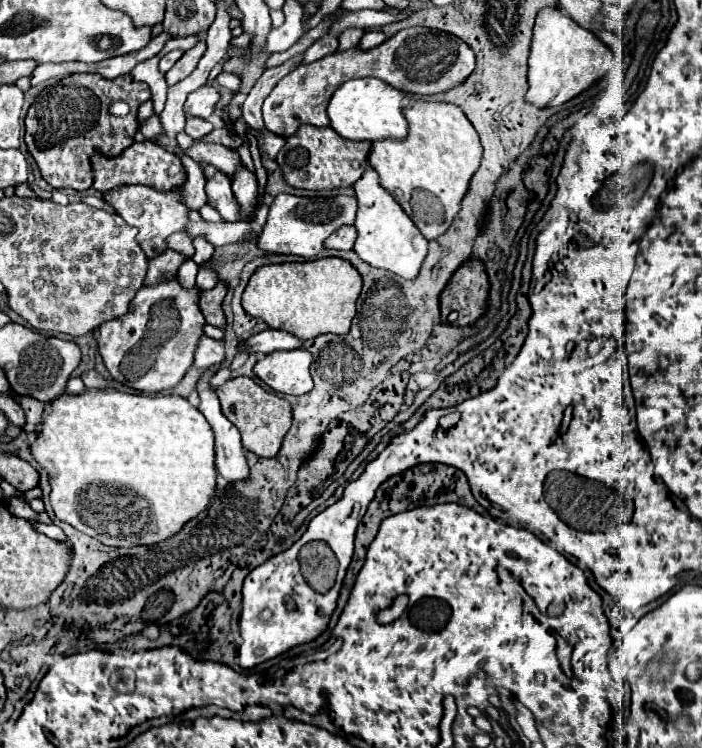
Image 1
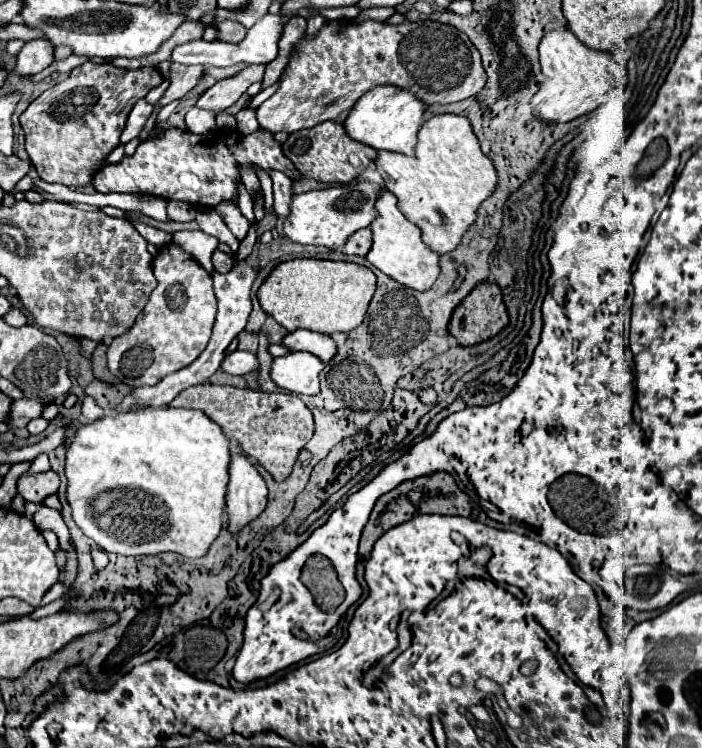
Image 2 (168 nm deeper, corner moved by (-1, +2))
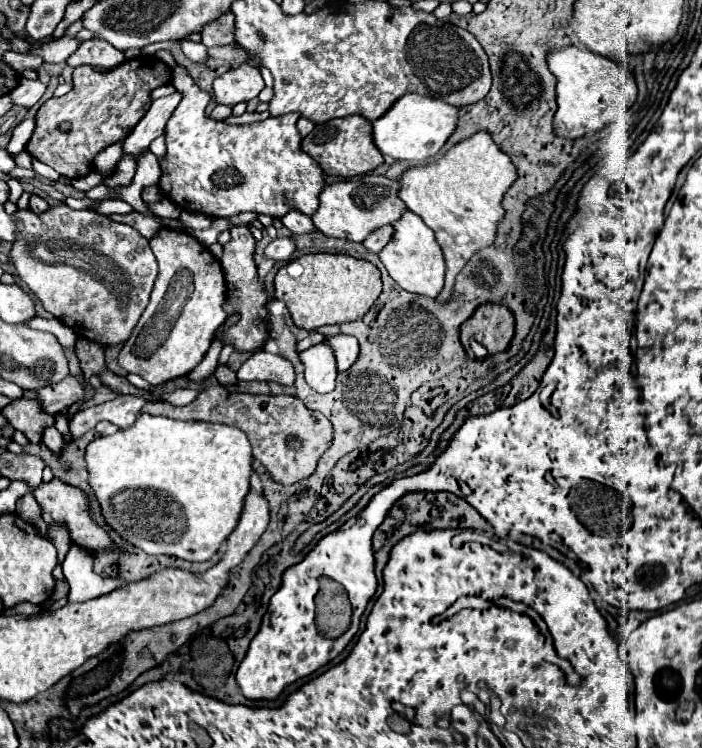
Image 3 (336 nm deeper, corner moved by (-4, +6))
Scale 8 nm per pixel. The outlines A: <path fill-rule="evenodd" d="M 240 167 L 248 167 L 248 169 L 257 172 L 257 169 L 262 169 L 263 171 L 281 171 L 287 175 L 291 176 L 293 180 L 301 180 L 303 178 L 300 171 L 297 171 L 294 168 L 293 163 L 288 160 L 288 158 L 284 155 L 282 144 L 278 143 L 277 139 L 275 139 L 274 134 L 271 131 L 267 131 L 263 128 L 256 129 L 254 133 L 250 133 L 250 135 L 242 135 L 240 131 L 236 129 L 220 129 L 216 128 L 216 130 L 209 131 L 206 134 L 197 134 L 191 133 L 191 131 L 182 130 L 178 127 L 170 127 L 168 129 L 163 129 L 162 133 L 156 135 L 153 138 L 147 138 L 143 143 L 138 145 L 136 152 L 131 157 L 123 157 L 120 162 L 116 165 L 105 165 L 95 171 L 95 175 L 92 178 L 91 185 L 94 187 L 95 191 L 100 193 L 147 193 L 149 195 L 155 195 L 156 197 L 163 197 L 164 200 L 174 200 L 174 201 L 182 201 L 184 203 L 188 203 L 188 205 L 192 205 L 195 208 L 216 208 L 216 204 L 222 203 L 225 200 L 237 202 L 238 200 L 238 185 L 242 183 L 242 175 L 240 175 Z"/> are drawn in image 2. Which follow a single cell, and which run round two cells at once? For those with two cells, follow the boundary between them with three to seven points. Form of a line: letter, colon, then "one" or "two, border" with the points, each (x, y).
A: one

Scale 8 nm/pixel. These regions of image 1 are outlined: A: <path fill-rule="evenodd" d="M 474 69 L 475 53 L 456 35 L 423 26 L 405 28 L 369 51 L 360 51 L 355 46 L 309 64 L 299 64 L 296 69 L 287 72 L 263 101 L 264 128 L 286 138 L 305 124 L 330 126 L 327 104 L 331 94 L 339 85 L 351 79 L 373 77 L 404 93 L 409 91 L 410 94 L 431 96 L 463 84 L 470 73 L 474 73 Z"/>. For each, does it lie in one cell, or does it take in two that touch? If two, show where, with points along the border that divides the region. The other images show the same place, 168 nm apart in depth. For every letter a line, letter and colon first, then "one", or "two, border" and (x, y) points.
A: one

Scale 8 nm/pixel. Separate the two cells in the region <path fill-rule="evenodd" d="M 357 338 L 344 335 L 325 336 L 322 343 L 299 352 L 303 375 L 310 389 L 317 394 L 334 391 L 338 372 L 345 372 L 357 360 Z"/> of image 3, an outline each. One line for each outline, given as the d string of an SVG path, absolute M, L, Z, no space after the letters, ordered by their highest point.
M344 332L332 337L325 336L323 343L332 349L335 354L335 360L338 372L345 372L357 360L359 353L359 342L357 338L344 335Z
M319 343L299 352L303 367L303 375L310 389L317 394L326 394L334 391L338 370L335 354L332 349Z

